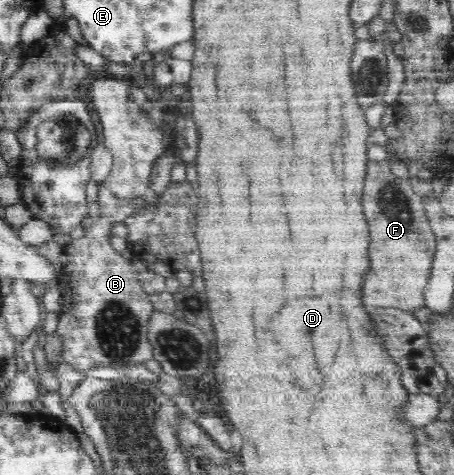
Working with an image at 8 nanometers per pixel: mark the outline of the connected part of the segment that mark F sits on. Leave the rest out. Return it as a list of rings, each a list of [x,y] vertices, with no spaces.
[[[386,160],[382,162],[369,162],[368,170],[366,171],[365,179],[365,191],[363,191],[363,203],[365,203],[365,215],[371,215],[369,217],[369,233],[373,235],[373,247],[369,247],[369,255],[373,255],[373,275],[369,275],[369,287],[365,287],[365,307],[371,305],[371,307],[397,307],[400,310],[413,311],[423,307],[423,291],[425,291],[425,285],[427,285],[427,277],[431,273],[431,265],[433,265],[433,255],[435,255],[436,236],[432,232],[428,216],[425,215],[423,199],[420,195],[417,195],[411,188],[409,181],[402,176],[394,174],[390,170],[390,163]]]

